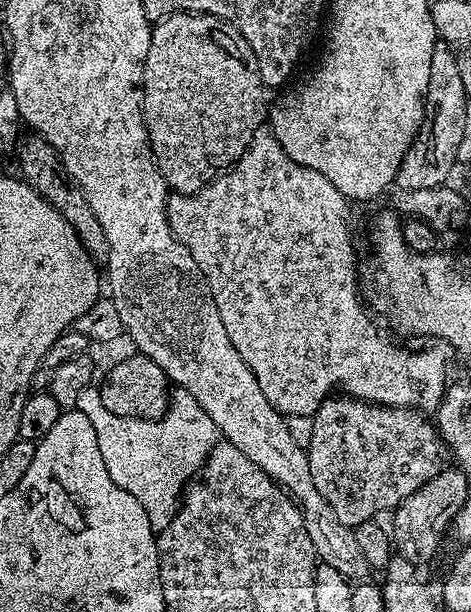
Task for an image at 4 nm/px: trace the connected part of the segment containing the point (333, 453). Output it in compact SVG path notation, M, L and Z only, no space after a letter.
M331 396L322 401L312 416L314 427L306 455L312 468L312 484L316 484L316 492L324 496L340 524L353 528L377 519L382 516L378 514L385 510L386 513L393 512L401 502L408 500L408 496L412 496L412 492L416 492L416 488L442 473L442 435L433 421L425 422L422 418L425 417L420 410L377 406L375 402L362 402L349 396Z

